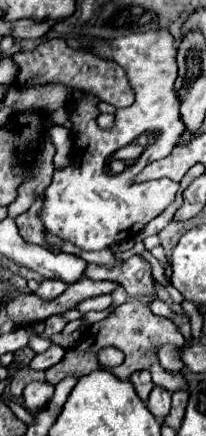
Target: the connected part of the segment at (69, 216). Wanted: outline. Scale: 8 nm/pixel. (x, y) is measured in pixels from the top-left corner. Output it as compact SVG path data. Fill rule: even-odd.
M160 29L156 33L134 33L116 41L98 41L90 43L88 47L124 67L136 93L136 103L132 107L118 109L116 123L108 131L98 129L94 121L98 115L96 97L88 95L80 105L76 105L76 109L72 111L72 131L76 135L76 145L72 149L70 165L62 171L54 171L52 185L44 193L44 205L38 217L50 233L74 243L82 251L100 251L140 233L146 223L158 217L174 201L174 195L180 187L178 183L170 181L168 177L136 183L134 177L148 163L164 159L172 153L172 147L184 131L184 125L178 113L180 103L176 101L174 93L176 47L172 35L166 29ZM142 137L146 137L144 153L122 173L110 173L110 157L118 149L140 141Z

